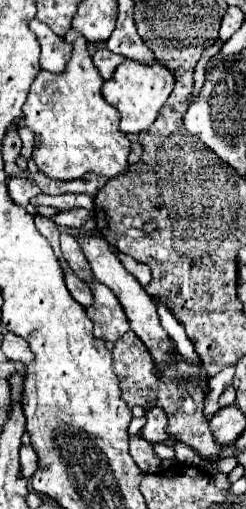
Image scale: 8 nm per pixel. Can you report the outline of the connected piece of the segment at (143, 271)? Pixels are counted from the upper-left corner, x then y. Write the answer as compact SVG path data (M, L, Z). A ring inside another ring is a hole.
M118 253L118 259L126 267L126 271L130 271L140 281L142 287L146 287L150 283L150 269L144 263L138 263L136 259L132 259L132 257L124 255L124 253Z

